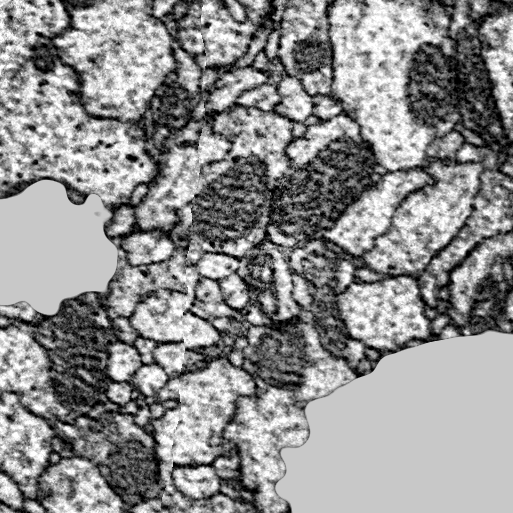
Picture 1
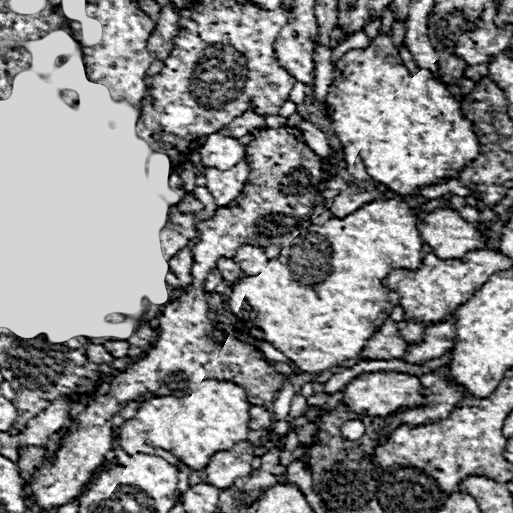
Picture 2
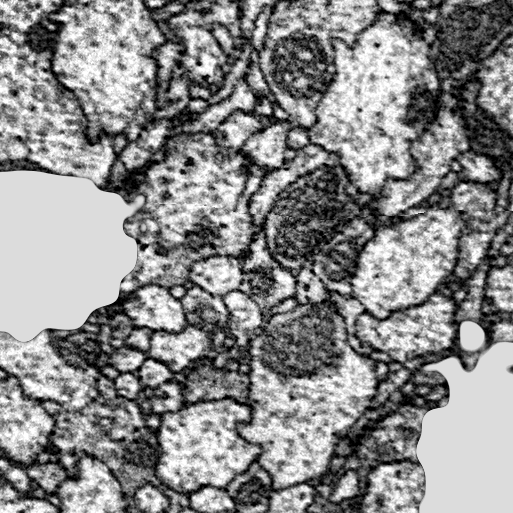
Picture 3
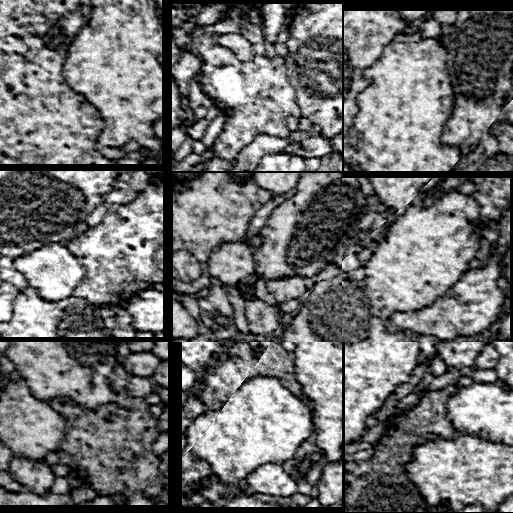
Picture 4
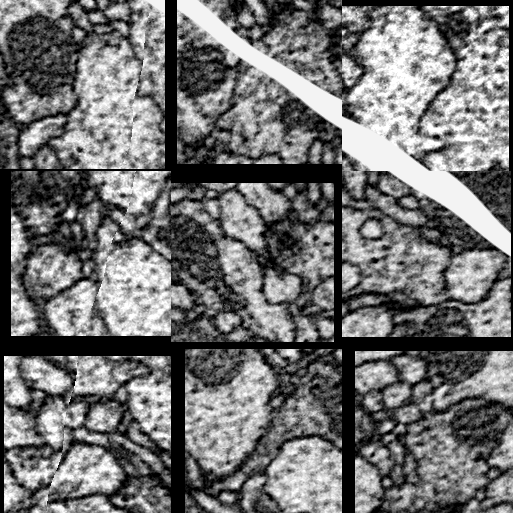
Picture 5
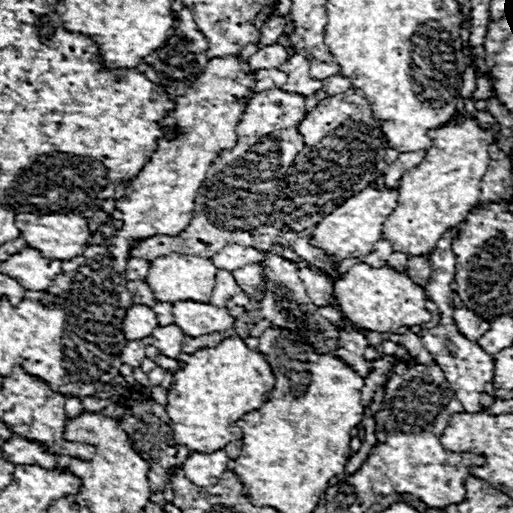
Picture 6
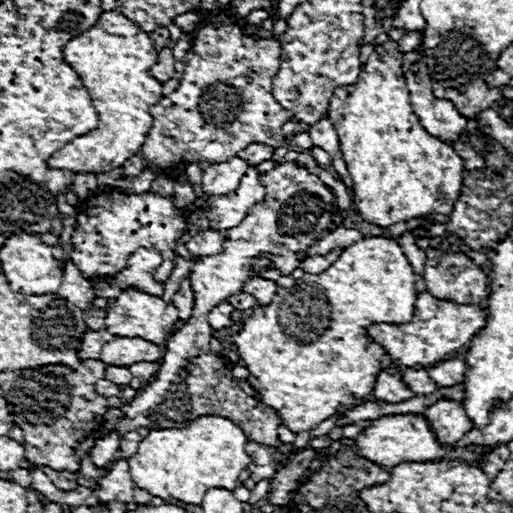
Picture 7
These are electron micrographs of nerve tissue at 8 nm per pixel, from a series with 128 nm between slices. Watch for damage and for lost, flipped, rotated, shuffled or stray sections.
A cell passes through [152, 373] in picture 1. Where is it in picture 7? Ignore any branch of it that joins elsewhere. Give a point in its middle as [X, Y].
[145, 372]

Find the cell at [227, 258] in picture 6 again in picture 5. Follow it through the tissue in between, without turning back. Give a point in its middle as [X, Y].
[279, 287]

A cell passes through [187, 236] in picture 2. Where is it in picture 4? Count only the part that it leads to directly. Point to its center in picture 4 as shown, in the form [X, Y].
[181, 265]

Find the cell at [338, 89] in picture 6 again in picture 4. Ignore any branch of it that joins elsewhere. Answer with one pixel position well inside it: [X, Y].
[313, 148]

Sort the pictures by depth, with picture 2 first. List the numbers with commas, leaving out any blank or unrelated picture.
2, 7, 5, 4, 3, 1, 6

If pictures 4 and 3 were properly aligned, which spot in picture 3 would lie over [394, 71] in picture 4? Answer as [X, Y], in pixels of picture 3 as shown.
[370, 64]

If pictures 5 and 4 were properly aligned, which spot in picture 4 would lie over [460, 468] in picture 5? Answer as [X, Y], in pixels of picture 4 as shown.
[83, 443]

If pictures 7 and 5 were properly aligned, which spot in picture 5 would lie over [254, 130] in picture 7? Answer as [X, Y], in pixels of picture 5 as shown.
[252, 143]

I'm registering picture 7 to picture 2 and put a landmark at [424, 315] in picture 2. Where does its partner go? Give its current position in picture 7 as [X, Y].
[417, 360]

